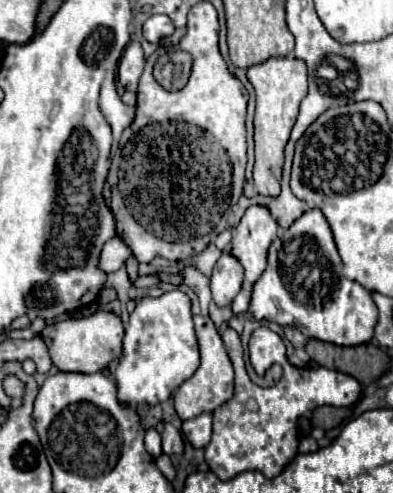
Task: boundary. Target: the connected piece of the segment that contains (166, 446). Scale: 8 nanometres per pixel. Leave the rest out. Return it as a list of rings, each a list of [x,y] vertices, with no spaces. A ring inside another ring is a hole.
[[[165,423],[161,437],[163,437],[163,453],[167,453],[167,455],[181,455],[183,453],[183,437],[171,423]]]

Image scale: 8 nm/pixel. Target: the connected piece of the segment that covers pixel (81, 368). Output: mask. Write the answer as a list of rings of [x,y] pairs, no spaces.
[[[97,311],[95,315],[81,319],[65,319],[53,325],[47,325],[41,333],[53,365],[65,373],[97,373],[105,369],[113,359],[121,357],[121,339],[123,323],[117,315],[107,311]]]

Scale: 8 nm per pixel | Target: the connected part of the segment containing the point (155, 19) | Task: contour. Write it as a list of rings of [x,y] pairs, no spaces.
[[[151,15],[145,23],[143,23],[143,37],[149,43],[159,43],[163,37],[173,35],[175,25],[167,15]]]

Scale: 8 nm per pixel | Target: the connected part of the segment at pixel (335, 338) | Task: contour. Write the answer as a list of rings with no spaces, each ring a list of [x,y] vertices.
[[[319,209],[305,211],[303,217],[281,231],[271,243],[269,265],[253,285],[253,297],[247,311],[253,319],[275,321],[281,327],[303,327],[305,337],[335,345],[369,343],[377,323],[377,307],[371,293],[359,283],[345,279],[333,233]]]

